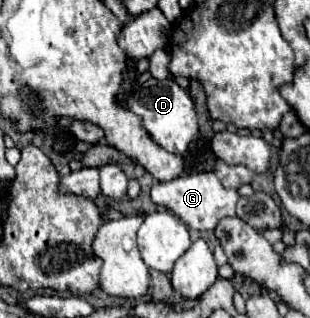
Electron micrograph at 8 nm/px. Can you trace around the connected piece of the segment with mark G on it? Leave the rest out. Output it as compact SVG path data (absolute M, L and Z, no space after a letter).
M197 173L197 175L185 175L185 177L179 177L179 179L155 185L151 189L151 199L153 199L153 203L171 209L191 229L213 231L219 225L221 219L235 217L239 193L235 189L231 189L231 191L223 189L219 179L213 173Z

